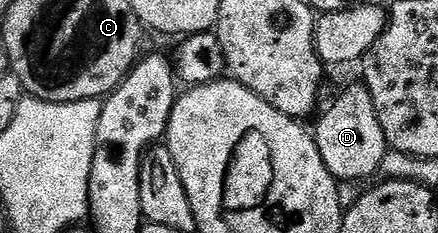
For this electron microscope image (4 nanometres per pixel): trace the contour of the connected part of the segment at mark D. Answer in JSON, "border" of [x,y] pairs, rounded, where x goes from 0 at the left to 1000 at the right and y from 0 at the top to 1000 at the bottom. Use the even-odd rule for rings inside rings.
{"border":[[[826,352],[797,365],[749,455],[747,485],[728,515],[728,536],[715,549],[715,579],[742,712],[776,781],[822,781],[836,755],[863,742],[888,648],[870,524],[861,506],[861,472],[852,455],[852,421],[838,365]]]}

